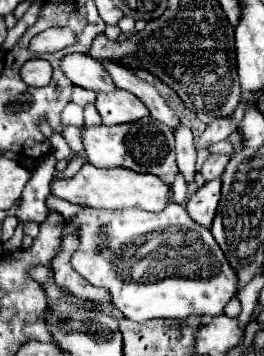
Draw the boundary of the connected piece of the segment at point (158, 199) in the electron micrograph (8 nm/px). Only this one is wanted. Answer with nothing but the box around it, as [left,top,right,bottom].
[52,164,170,212]

